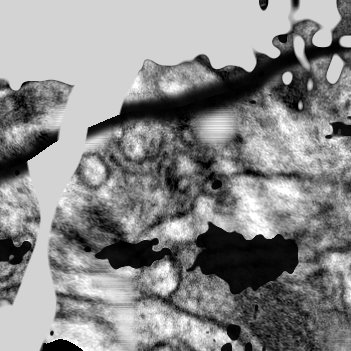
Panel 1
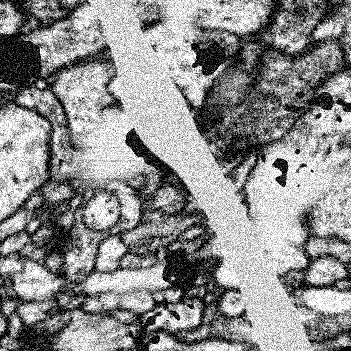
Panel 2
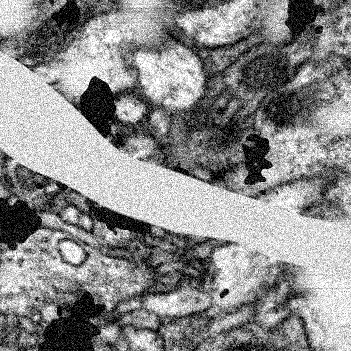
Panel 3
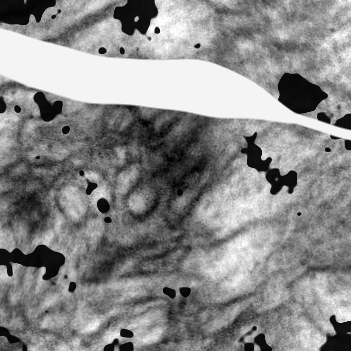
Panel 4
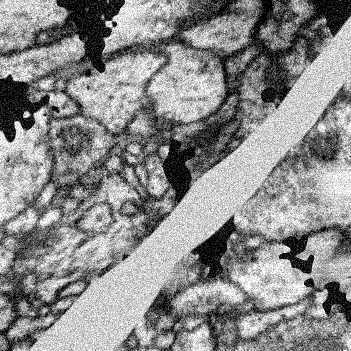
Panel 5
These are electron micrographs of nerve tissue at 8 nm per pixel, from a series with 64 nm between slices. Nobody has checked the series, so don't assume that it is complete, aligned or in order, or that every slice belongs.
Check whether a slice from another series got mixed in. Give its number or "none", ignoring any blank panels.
none

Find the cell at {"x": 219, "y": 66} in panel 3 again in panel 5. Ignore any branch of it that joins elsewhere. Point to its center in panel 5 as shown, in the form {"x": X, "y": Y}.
{"x": 235, "y": 67}

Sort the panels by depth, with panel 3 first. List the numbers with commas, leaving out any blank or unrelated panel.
3, 1, 5, 4, 2

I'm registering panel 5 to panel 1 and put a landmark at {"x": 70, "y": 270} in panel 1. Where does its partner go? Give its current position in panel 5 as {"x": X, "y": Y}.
{"x": 135, "y": 350}

